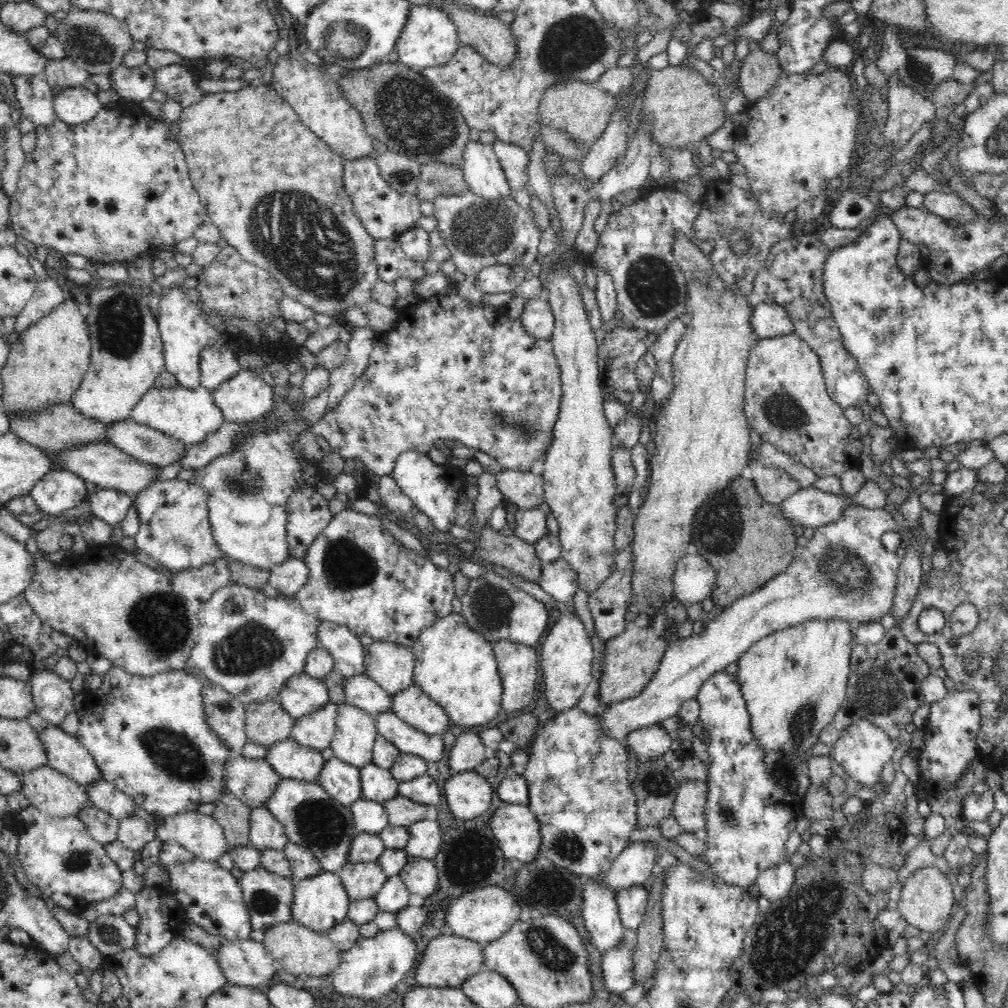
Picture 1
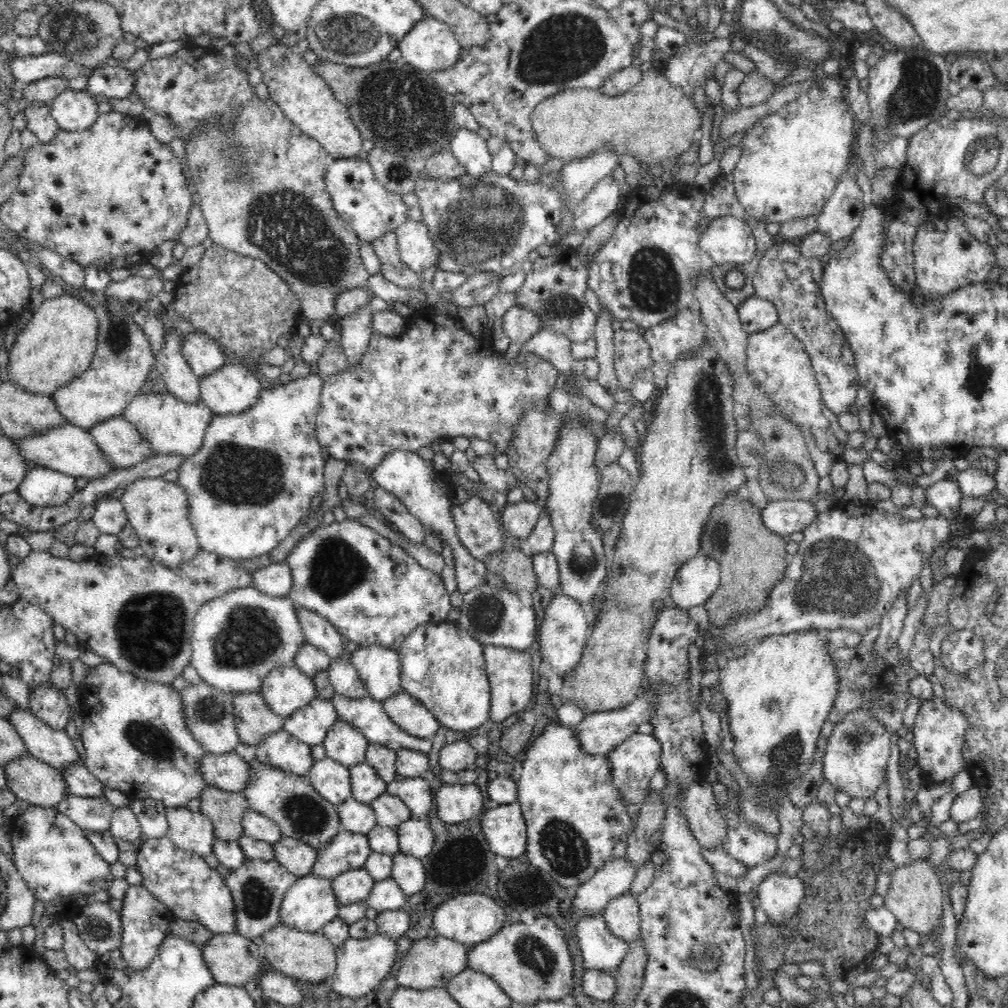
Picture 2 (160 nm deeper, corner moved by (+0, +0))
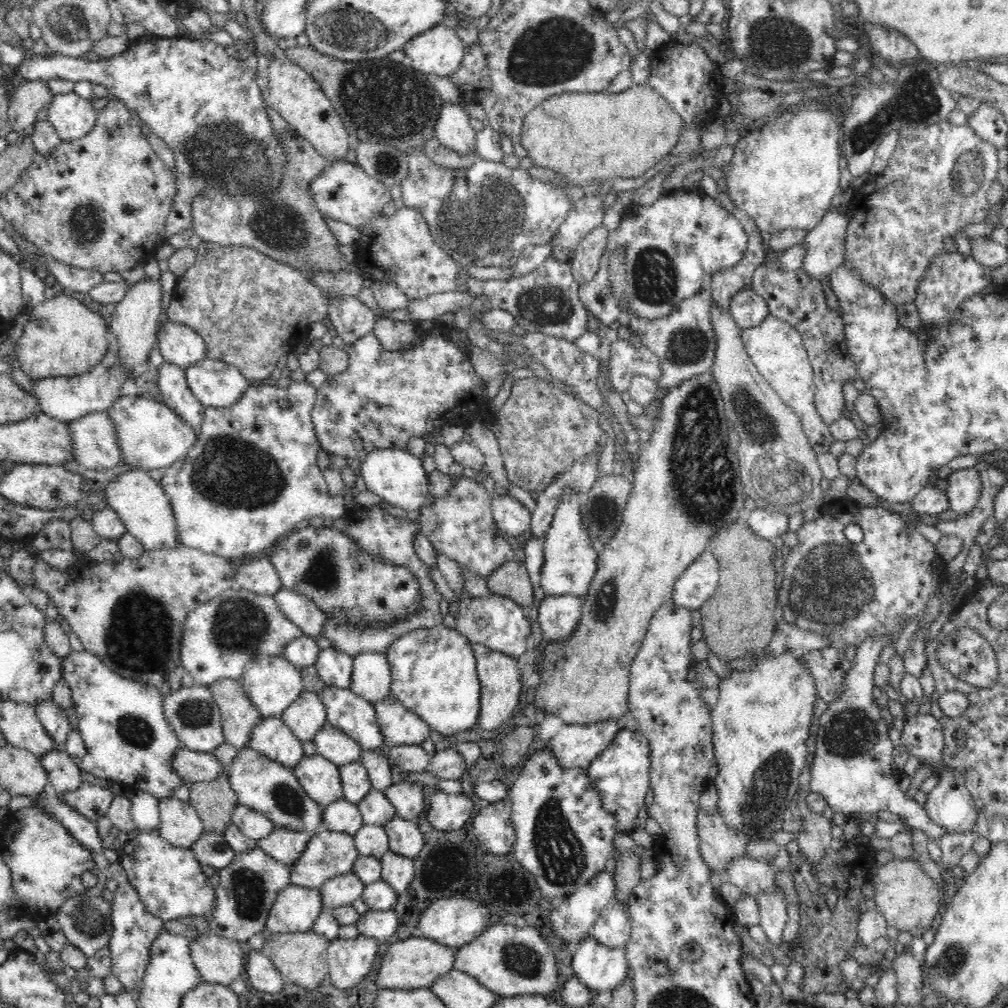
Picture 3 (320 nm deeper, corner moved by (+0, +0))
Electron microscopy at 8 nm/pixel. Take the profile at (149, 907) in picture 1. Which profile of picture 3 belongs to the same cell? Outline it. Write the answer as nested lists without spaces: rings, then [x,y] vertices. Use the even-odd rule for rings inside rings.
[[[120,884],[111,902],[111,923],[113,929],[109,940],[111,950],[111,972],[124,989],[135,989],[141,982],[149,961],[152,941],[164,929],[164,921],[150,914],[131,884]]]

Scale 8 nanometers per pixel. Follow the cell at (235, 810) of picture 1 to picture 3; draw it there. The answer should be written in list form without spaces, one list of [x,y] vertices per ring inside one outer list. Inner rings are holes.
[[[220,773],[214,781],[187,785],[190,796],[188,803],[196,809],[205,830],[222,835],[227,824],[232,822],[231,814],[238,804],[238,797],[227,775]]]

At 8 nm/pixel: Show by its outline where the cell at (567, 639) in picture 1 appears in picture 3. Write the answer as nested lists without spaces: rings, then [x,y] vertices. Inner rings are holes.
[[[572,595],[546,597],[538,612],[543,640],[556,642],[568,638],[580,624],[583,600]]]

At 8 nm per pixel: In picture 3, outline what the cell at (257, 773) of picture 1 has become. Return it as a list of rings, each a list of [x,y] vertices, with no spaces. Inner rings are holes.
[[[178,747],[171,760],[171,767],[185,784],[214,781],[220,773],[226,774],[228,767],[222,765],[212,753]]]

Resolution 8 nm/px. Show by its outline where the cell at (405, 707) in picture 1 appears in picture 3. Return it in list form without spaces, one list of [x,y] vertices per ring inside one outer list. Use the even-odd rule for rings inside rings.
[[[388,696],[373,705],[381,737],[388,748],[392,745],[421,745],[429,738],[432,731],[428,723],[394,697]]]

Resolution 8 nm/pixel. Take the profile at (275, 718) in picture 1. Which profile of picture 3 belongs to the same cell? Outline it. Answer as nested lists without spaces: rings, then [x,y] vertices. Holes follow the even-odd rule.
[[[224,679],[206,686],[219,708],[225,742],[238,748],[246,747],[252,730],[264,717],[248,698],[239,681]]]

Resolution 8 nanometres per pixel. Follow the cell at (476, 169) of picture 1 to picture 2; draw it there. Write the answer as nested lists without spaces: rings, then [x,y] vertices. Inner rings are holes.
[[[457,126],[450,149],[453,156],[464,166],[465,173],[473,178],[484,178],[484,174],[493,171],[487,141],[477,132]]]

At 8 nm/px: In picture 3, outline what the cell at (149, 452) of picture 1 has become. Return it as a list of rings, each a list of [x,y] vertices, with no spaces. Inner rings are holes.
[[[106,411],[86,413],[75,421],[67,423],[72,435],[72,452],[82,470],[102,470],[114,468],[121,462],[119,441],[114,423]]]

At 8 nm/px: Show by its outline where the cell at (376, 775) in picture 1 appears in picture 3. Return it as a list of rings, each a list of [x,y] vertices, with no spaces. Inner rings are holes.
[[[360,760],[340,765],[339,773],[343,798],[348,802],[357,804],[372,790],[368,771]]]

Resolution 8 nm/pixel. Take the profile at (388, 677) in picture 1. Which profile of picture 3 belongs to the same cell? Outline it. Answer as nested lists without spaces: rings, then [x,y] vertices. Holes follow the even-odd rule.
[[[365,651],[354,657],[349,689],[368,702],[375,703],[390,696],[392,675],[388,656]]]

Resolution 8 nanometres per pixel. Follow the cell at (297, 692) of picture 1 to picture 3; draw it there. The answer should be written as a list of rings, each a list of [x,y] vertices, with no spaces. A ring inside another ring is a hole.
[[[260,654],[256,660],[248,662],[243,677],[239,680],[248,698],[256,705],[262,717],[281,716],[281,714],[300,696],[303,680],[299,668],[294,667],[283,656]]]

